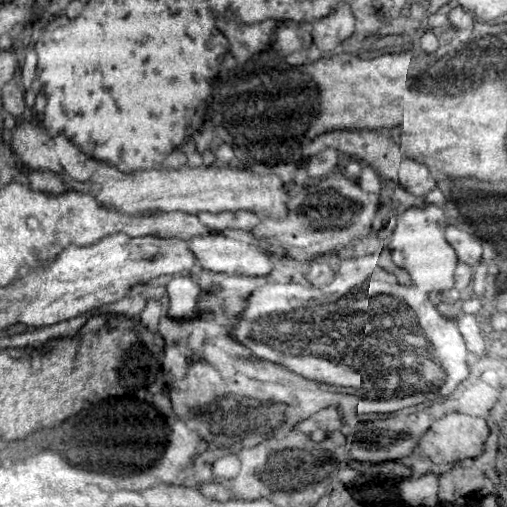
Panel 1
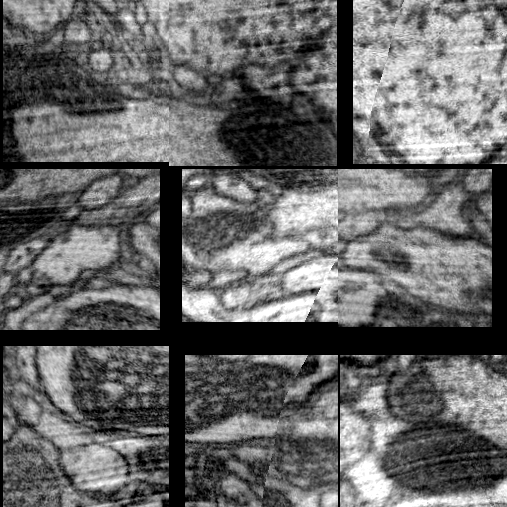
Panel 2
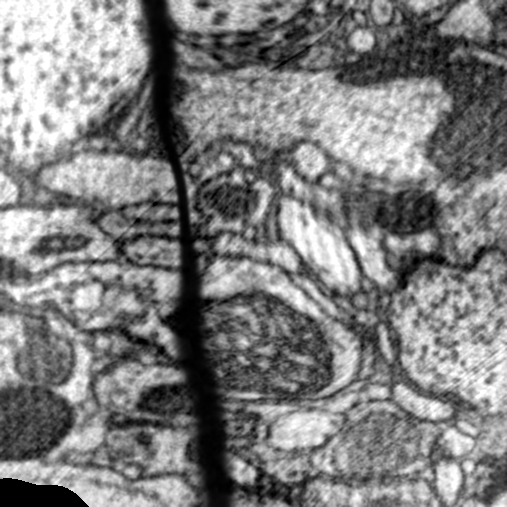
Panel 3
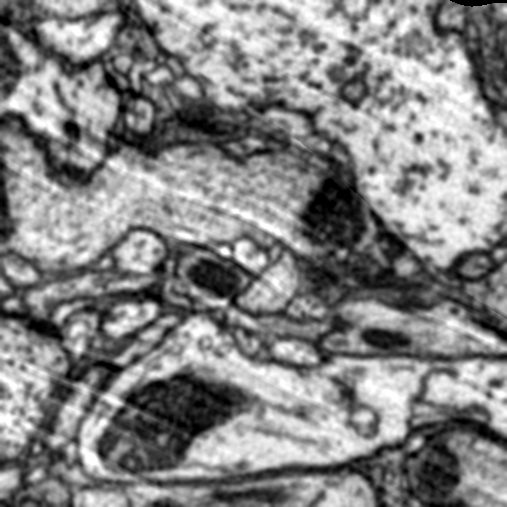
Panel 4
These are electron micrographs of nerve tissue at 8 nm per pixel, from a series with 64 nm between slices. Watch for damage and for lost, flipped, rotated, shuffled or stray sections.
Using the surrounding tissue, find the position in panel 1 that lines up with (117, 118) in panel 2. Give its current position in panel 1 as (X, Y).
(414, 100)

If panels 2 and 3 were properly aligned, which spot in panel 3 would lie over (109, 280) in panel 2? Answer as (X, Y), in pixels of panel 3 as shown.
(279, 265)

